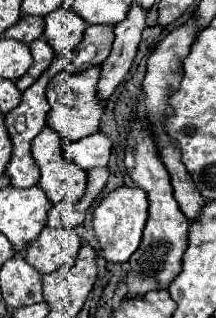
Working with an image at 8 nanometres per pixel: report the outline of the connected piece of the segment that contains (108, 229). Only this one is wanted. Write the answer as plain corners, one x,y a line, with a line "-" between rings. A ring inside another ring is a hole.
122,186
110,192
100,206
94,210
94,232
104,252
104,258
110,262
126,262
138,248
142,240
142,232
148,220
148,196
138,186

